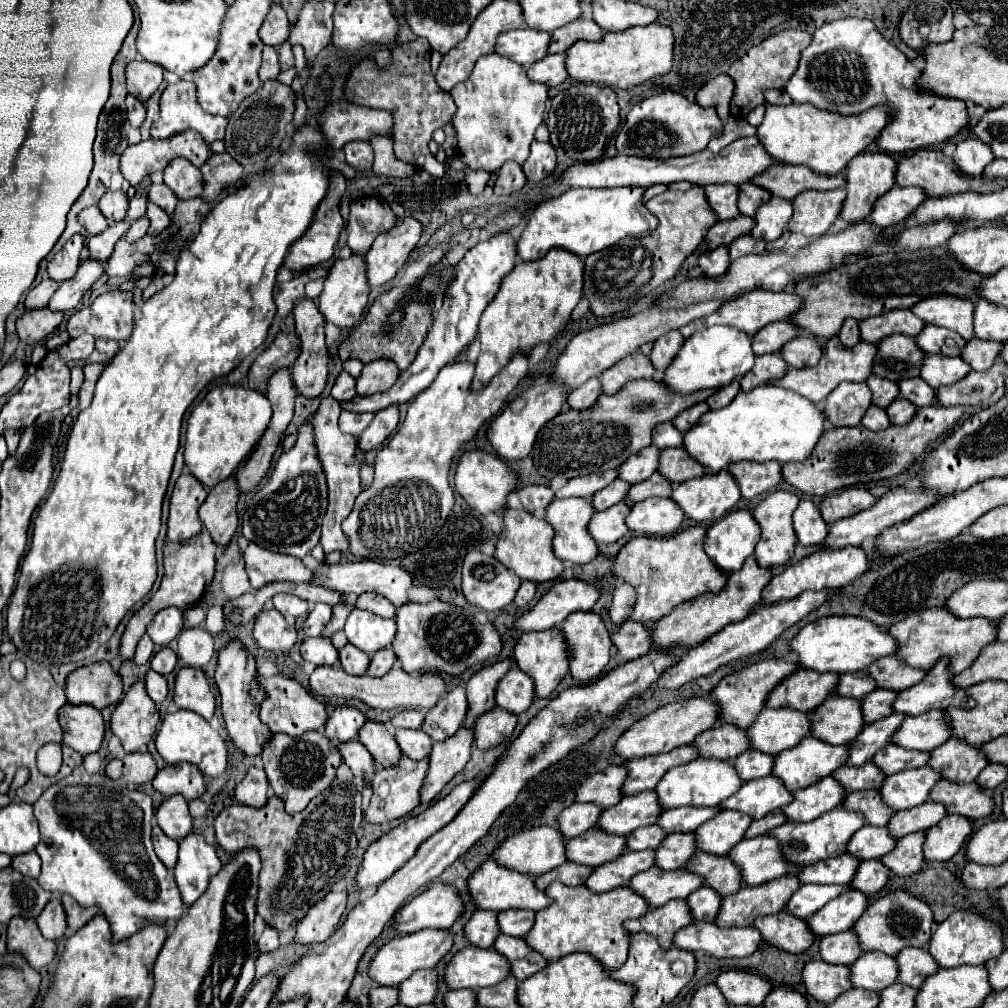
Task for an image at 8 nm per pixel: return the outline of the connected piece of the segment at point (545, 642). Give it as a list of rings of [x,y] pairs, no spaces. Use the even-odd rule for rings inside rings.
[[[559,626],[541,632],[525,632],[515,646],[513,660],[525,674],[533,678],[535,692],[539,698],[547,698],[557,688],[557,684],[569,674],[569,646],[565,644],[565,636]]]

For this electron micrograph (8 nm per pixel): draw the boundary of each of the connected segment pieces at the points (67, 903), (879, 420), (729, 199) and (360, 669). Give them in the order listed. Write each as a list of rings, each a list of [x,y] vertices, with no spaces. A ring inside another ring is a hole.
[[[61,896],[61,902],[65,906],[65,914],[67,914],[67,924],[69,924],[69,930],[71,932],[77,932],[87,920],[91,920],[99,908],[81,908],[71,896]]]
[[[869,406],[869,412],[865,412],[861,424],[865,428],[869,428],[869,430],[883,430],[883,428],[889,426],[889,418],[887,418],[887,414],[885,414],[883,408]]]
[[[711,184],[711,186],[703,186],[705,188],[705,196],[709,200],[709,204],[713,206],[713,210],[717,212],[717,216],[721,220],[733,220],[733,216],[739,216],[739,208],[737,208],[737,186],[735,184]]]
[[[345,644],[339,650],[339,664],[347,674],[365,674],[367,666],[369,666],[369,656],[365,652],[361,652],[359,648],[355,648],[353,644]]]

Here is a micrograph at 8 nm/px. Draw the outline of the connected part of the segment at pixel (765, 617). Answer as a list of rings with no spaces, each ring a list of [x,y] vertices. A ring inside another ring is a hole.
[[[825,588],[825,592],[801,592],[801,596],[797,596],[797,600],[785,600],[785,604],[773,604],[773,608],[753,610],[751,616],[747,616],[745,620],[725,626],[721,632],[713,634],[709,640],[691,648],[687,654],[683,654],[679,658],[679,662],[659,678],[657,688],[679,688],[685,682],[691,682],[691,680],[697,680],[701,676],[715,672],[719,666],[729,664],[731,660],[737,660],[737,658],[743,658],[743,656],[749,656],[749,654],[755,654],[755,652],[767,648],[785,628],[793,626],[803,616],[807,616],[813,610],[817,610],[819,606],[823,606],[837,592],[839,592],[837,588]]]

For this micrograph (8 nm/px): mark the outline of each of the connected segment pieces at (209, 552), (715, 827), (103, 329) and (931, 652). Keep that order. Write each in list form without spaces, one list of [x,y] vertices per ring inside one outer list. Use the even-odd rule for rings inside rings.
[[[201,530],[197,536],[189,538],[187,542],[181,542],[181,544],[173,544],[173,542],[167,542],[165,548],[163,548],[163,566],[165,566],[165,574],[163,574],[163,580],[161,580],[161,586],[159,590],[141,606],[139,612],[133,614],[133,618],[129,620],[127,628],[125,628],[125,634],[121,638],[121,658],[123,660],[131,660],[133,654],[135,654],[135,646],[137,642],[141,640],[141,636],[145,634],[147,626],[151,624],[153,616],[167,608],[167,606],[177,606],[181,610],[185,608],[191,608],[205,592],[205,586],[213,580],[213,574],[215,574],[215,550],[217,546],[213,544],[213,538],[209,536],[209,532]]]
[[[721,810],[717,812],[717,816],[713,816],[713,820],[707,820],[705,824],[701,824],[701,828],[697,828],[697,832],[693,832],[693,836],[697,836],[697,850],[723,856],[731,846],[743,840],[749,824],[751,818],[745,814]]]
[[[107,292],[95,298],[93,304],[75,312],[67,322],[67,332],[71,338],[81,334],[91,334],[95,338],[111,338],[111,340],[127,340],[133,332],[133,294],[131,292]]]
[[[929,608],[921,614],[909,614],[901,622],[891,624],[887,628],[887,632],[895,638],[895,642],[897,642],[895,654],[905,664],[909,664],[913,668],[927,670],[937,662],[937,658],[947,656],[951,674],[959,674],[965,668],[969,668],[973,664],[973,660],[977,658],[977,654],[981,652],[981,648],[995,640],[993,622],[983,620],[983,618],[963,620],[963,618],[953,616],[945,608]]]

